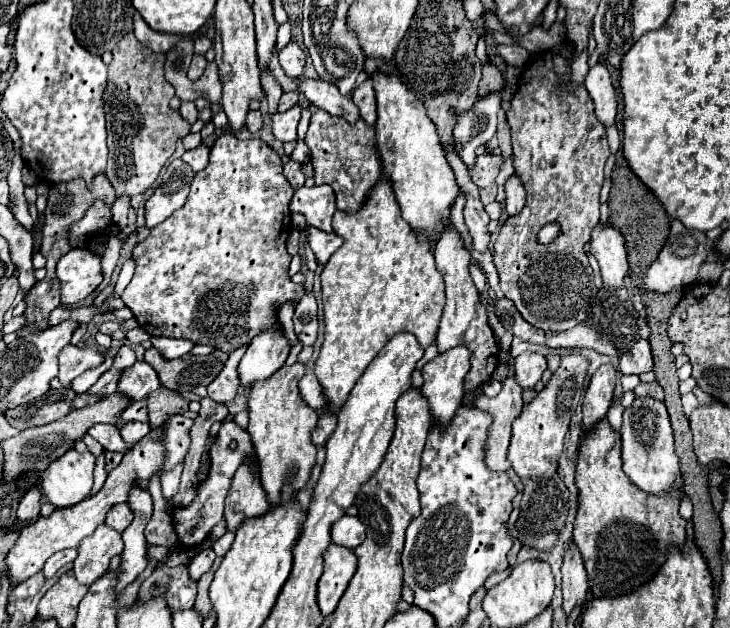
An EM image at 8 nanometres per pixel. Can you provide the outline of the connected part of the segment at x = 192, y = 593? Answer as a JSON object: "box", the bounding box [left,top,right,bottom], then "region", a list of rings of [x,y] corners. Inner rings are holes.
{"box":[138,564,196,612],"region":[[[160,564],[154,574],[142,584],[138,594],[140,600],[148,600],[154,596],[166,596],[172,612],[192,608],[196,600],[196,582],[190,580],[188,566],[182,564],[170,568],[166,564]]]}

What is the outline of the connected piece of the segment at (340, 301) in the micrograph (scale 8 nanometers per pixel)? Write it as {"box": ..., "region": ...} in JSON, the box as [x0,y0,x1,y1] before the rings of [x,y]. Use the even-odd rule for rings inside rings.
{"box":[314,172,444,410],"region":[[[382,172],[378,184],[370,190],[366,204],[358,212],[340,212],[336,210],[332,220],[334,232],[344,238],[344,244],[330,256],[322,270],[322,300],[324,300],[324,344],[318,354],[314,372],[324,386],[326,398],[330,400],[326,410],[340,408],[356,380],[364,374],[368,364],[376,354],[386,346],[386,342],[402,332],[412,332],[422,348],[428,348],[436,340],[438,324],[444,308],[444,280],[434,264],[432,246],[428,240],[420,240],[420,232],[412,228],[400,214],[398,202],[390,178]]]}

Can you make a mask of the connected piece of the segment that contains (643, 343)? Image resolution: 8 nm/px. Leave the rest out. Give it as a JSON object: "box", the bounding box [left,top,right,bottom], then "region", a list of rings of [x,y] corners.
{"box":[620,340,652,374],"region":[[[638,340],[630,350],[620,356],[622,374],[642,374],[652,370],[652,354],[648,340]]]}

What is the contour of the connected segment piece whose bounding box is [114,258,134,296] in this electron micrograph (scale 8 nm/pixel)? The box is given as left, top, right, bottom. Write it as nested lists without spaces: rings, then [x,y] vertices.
[[[128,258],[128,262],[124,262],[124,266],[120,270],[120,276],[118,276],[118,282],[116,282],[116,290],[114,290],[116,296],[120,296],[120,292],[126,288],[126,284],[132,278],[132,274],[134,274],[134,262]]]

